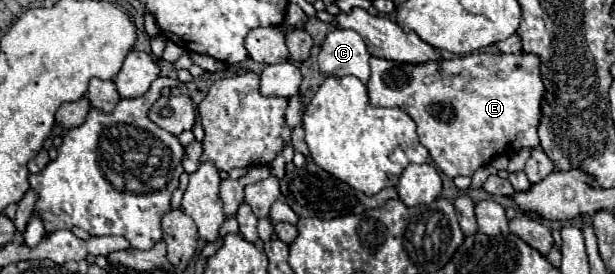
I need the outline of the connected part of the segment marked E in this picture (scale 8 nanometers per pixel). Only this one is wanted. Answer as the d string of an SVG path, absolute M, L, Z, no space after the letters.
M479 53L441 63L431 61L425 65L397 65L387 59L371 57L371 79L367 83L369 103L373 107L397 105L403 109L417 123L419 141L429 151L435 167L447 177L471 177L479 167L487 165L493 155L499 155L499 151L509 151L509 145L513 145L509 133L537 133L537 123L541 119L541 99L545 95L537 63L537 55L525 53Z

